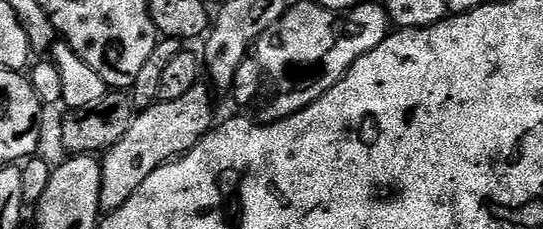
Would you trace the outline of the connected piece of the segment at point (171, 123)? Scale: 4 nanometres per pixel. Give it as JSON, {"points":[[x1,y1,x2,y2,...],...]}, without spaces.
{"points":[[200,84,189,88,181,100,158,101,148,110,136,113,133,124,129,124,129,132,125,132,125,136,121,136,121,140,117,140,117,144,102,155,100,211,110,212,121,208,121,204,125,204,125,200,129,200,129,196,133,196,133,192,137,192,137,188,141,188,141,184,153,176,158,166,186,154,211,133,216,118,211,111,210,93,212,91,206,85]]}

